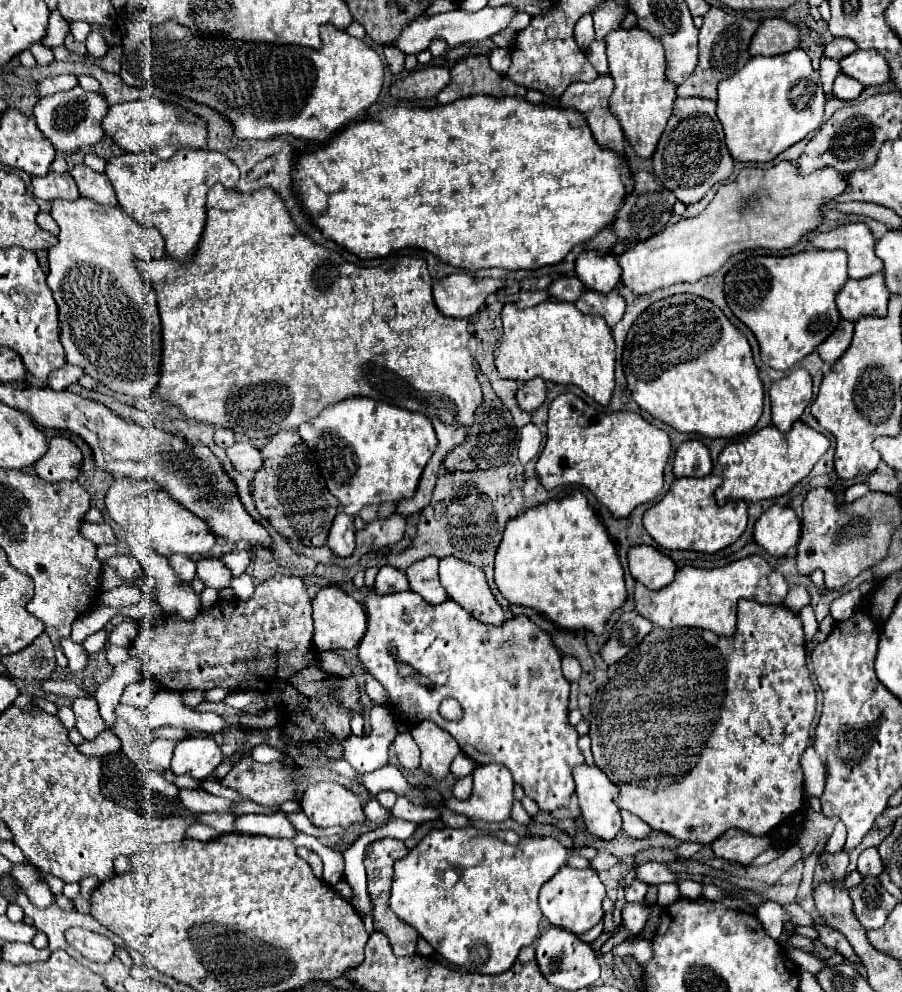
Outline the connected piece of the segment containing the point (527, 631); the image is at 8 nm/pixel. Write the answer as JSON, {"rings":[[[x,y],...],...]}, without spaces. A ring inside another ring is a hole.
{"rings":[[[370,589],[364,595],[362,605],[368,613],[368,631],[358,645],[358,657],[366,671],[386,689],[388,707],[392,707],[396,717],[410,725],[434,721],[438,727],[448,731],[460,743],[462,753],[478,765],[500,763],[508,767],[514,781],[522,785],[524,793],[534,799],[542,811],[554,811],[570,803],[570,797],[574,795],[572,769],[582,765],[584,757],[576,745],[578,731],[568,721],[570,683],[562,675],[560,653],[548,633],[524,615],[508,619],[500,627],[488,627],[478,619],[472,619],[472,615],[452,599],[440,605],[430,605],[414,591],[380,595]],[[388,645],[394,645],[394,653],[390,653]],[[398,661],[412,665],[432,683],[432,687],[428,689],[420,683],[398,683]],[[446,697],[452,697],[462,705],[462,721],[446,721],[438,713],[438,707]]]}

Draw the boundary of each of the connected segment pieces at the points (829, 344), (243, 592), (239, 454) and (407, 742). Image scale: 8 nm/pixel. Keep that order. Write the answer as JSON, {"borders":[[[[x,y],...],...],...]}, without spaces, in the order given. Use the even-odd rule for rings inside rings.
{"borders":[[[[842,319],[840,325],[836,327],[836,331],[818,347],[818,355],[826,363],[836,363],[836,359],[840,359],[840,355],[848,349],[852,335],[854,335],[854,323]]],[[[246,573],[240,575],[240,577],[234,577],[232,583],[230,583],[230,587],[234,589],[236,597],[242,599],[242,601],[248,601],[248,599],[254,595],[254,581],[252,581],[252,577],[246,575]]],[[[236,443],[230,449],[226,449],[232,465],[240,471],[240,473],[256,473],[262,467],[262,455],[260,449],[256,449],[250,443]]],[[[410,731],[398,733],[394,739],[394,747],[396,747],[396,755],[398,761],[404,769],[416,769],[420,763],[420,749],[416,747],[416,741],[412,739]]]]}

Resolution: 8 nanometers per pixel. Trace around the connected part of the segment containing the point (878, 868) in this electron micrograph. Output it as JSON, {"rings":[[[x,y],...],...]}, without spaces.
{"rings":[[[870,847],[870,849],[866,849],[866,851],[860,853],[860,857],[858,857],[858,871],[864,877],[868,877],[868,875],[878,877],[884,871],[884,863],[880,859],[878,847]]]}

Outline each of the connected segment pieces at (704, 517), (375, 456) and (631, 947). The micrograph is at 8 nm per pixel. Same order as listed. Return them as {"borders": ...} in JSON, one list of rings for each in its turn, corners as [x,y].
{"borders":[[[[718,475],[702,479],[674,479],[670,491],[644,513],[644,527],[652,539],[664,549],[690,549],[716,553],[734,543],[746,529],[748,503],[736,499],[720,507],[714,499],[716,487],[722,483]]],[[[344,399],[332,407],[326,407],[316,419],[302,423],[298,427],[298,435],[314,453],[314,459],[322,471],[326,487],[340,501],[342,509],[348,515],[358,515],[358,511],[368,503],[382,501],[400,501],[404,497],[412,497],[418,479],[422,475],[424,465],[436,451],[436,433],[428,417],[422,413],[406,411],[400,407],[392,407],[388,403],[376,403],[376,399]]],[[[638,939],[638,941],[632,941],[632,943],[620,943],[618,947],[612,949],[612,953],[618,955],[618,957],[634,955],[640,965],[648,965],[652,955],[654,955],[652,953],[652,941],[646,941],[646,939]]]]}

